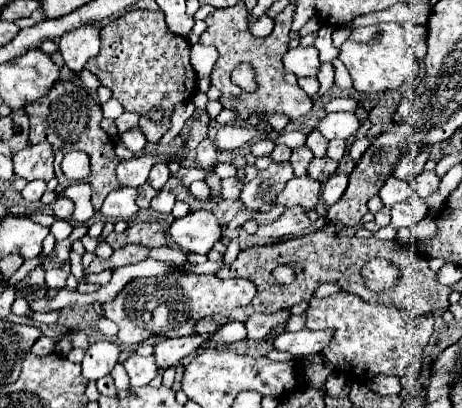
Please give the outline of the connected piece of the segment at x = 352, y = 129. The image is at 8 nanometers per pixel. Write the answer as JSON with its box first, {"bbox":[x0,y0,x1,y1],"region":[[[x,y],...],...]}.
{"bbox":[318,112,360,140],"region":[[[332,112],[326,114],[320,122],[318,122],[318,130],[324,134],[324,138],[334,140],[334,138],[350,138],[358,132],[360,122],[356,118],[354,112]]]}

